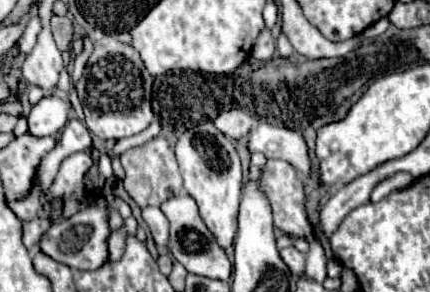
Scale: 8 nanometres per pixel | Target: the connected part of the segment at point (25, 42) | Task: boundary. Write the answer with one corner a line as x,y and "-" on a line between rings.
33,17
26,26
21,38
18,41
19,50
21,53
28,54
33,49
41,28
42,26
39,17

